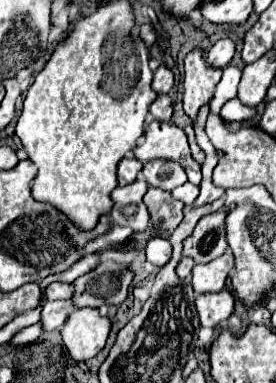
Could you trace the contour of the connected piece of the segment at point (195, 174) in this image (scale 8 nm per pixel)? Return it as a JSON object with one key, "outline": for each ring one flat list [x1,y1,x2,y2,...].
{"outline":[[152,121,146,127,138,147,134,149,134,157,138,161,150,161,160,157,172,157,172,161,180,161,188,173,188,181,200,185,202,173,200,165,192,159,188,139,184,129,166,121]]}

